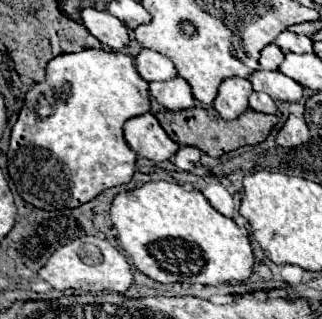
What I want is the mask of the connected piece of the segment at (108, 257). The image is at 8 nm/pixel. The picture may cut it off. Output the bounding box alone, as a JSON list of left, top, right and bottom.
[38,236,132,294]

